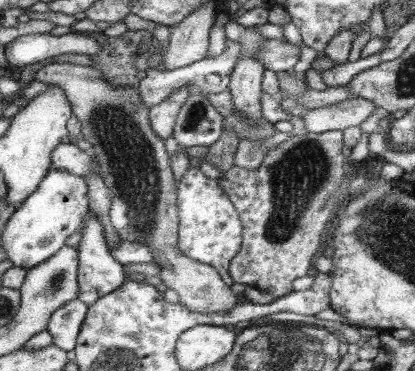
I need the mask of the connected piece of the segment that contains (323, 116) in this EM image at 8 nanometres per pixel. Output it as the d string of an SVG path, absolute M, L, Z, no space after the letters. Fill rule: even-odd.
M362 98L351 99L330 107L321 107L301 114L308 132L321 135L325 131L347 130L359 126L376 109L371 101Z

